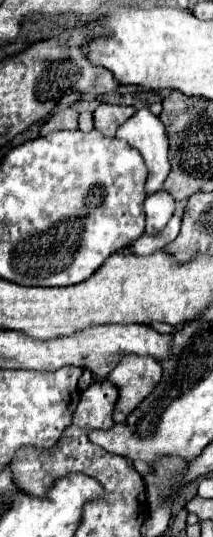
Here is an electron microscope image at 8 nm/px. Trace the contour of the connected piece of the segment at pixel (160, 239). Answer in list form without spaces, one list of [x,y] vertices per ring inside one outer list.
[[[173,215],[171,221],[165,225],[163,231],[159,231],[157,235],[145,235],[143,233],[137,241],[133,241],[129,245],[129,251],[133,255],[151,255],[151,253],[163,249],[167,243],[171,243],[177,237],[179,227],[181,227],[181,217],[179,215]]]

